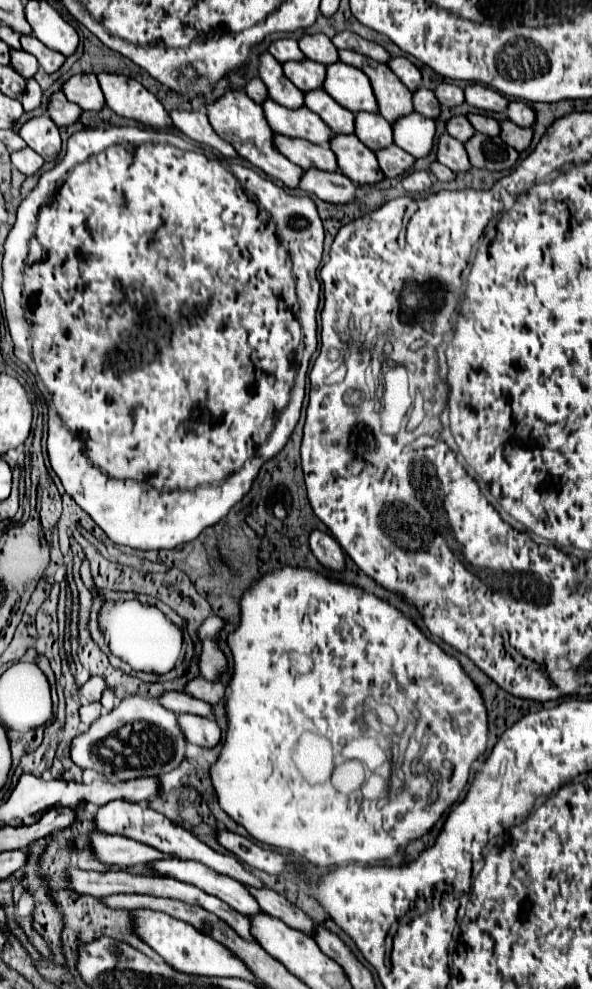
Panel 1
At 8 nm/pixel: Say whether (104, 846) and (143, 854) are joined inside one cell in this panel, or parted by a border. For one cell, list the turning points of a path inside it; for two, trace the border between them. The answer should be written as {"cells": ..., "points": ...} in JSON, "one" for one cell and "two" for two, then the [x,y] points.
{"cells":"one","points":[[137,848]]}

